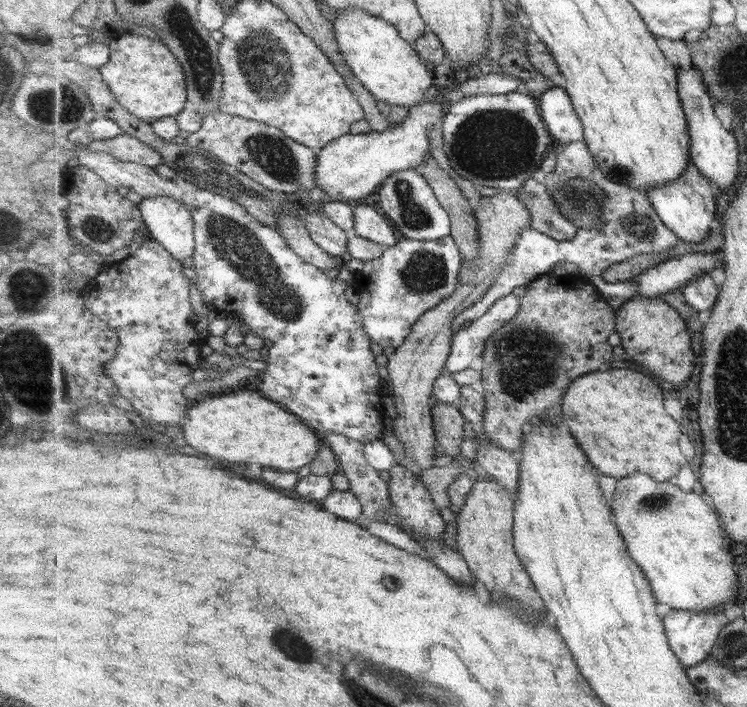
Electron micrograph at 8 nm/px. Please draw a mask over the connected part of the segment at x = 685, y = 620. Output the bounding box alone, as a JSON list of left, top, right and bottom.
[664,609,730,667]

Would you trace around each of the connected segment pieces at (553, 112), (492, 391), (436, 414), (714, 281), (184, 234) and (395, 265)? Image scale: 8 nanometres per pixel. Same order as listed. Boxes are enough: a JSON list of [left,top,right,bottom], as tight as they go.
[[540,83,585,143],[480,275,617,454],[432,401,465,458],[682,273,720,311],[139,195,197,262],[350,236,462,350]]

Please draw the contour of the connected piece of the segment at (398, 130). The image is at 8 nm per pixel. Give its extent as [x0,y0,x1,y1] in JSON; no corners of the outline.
[317,82,461,201]

